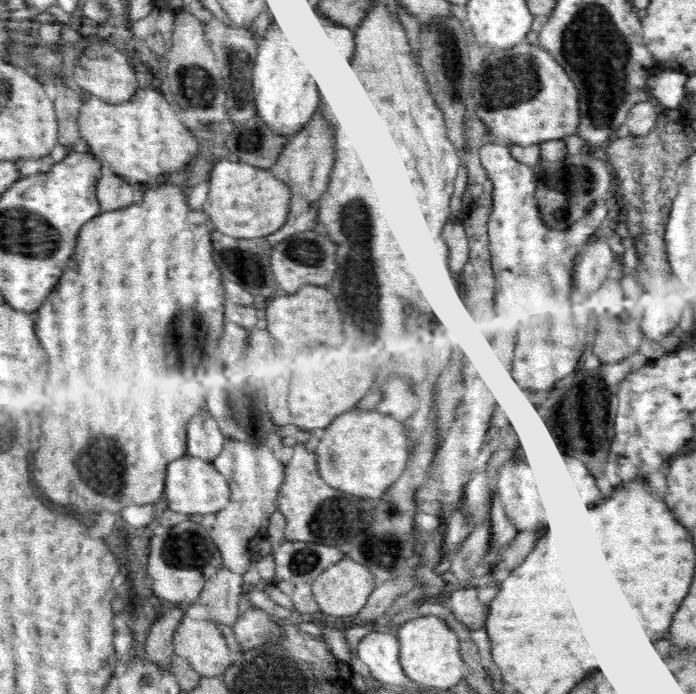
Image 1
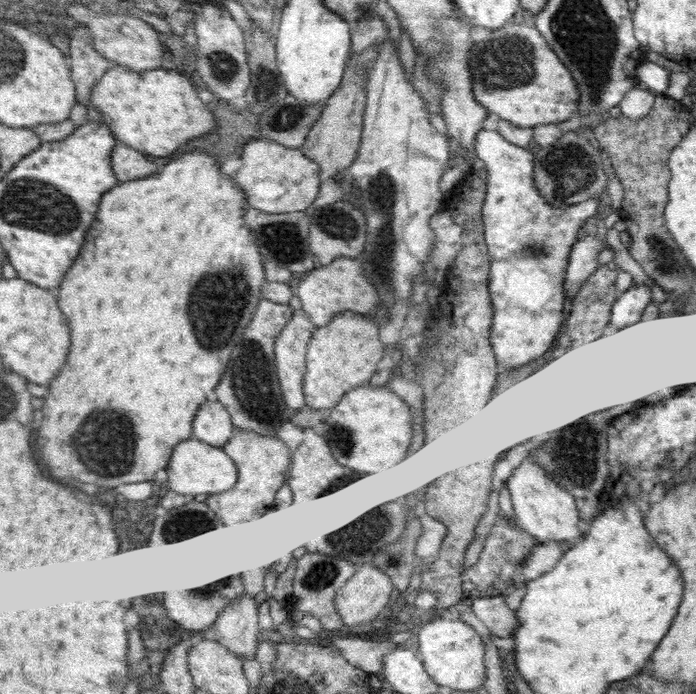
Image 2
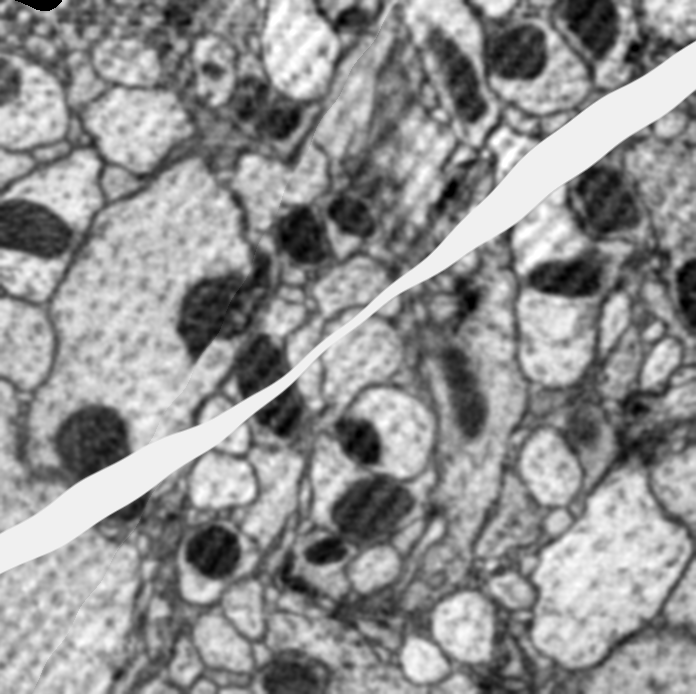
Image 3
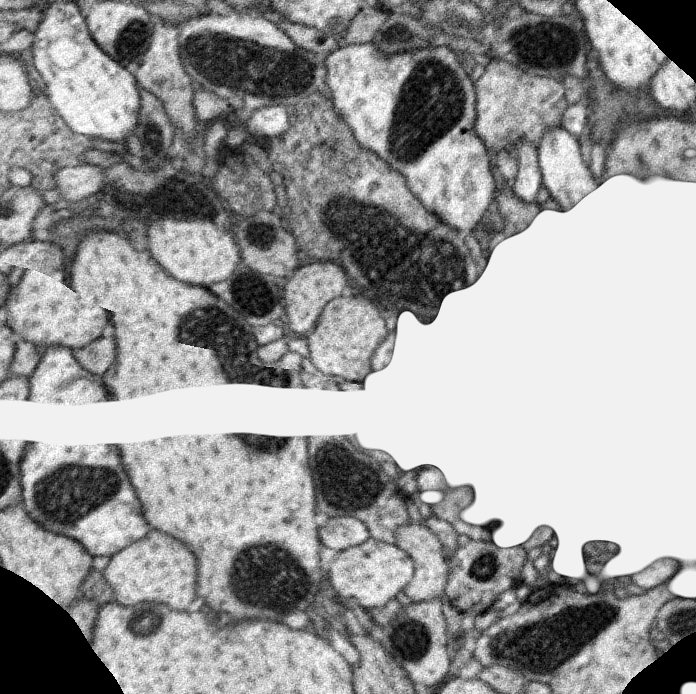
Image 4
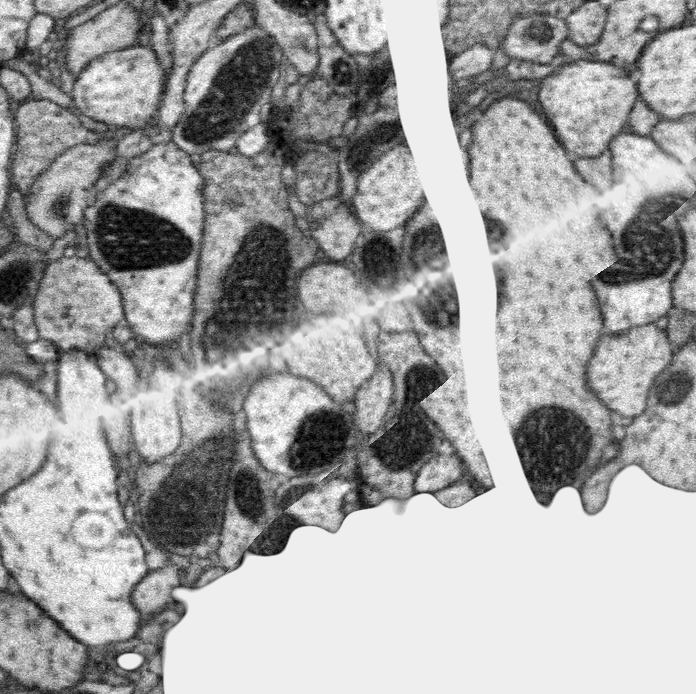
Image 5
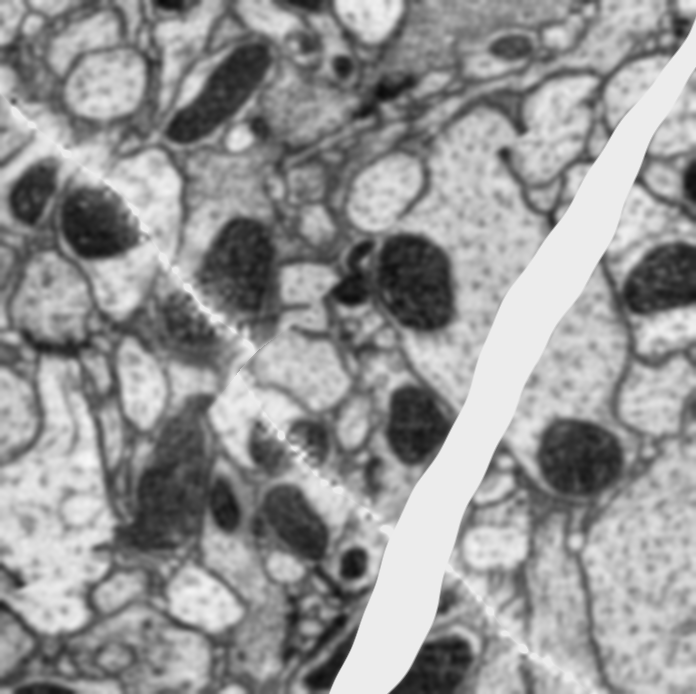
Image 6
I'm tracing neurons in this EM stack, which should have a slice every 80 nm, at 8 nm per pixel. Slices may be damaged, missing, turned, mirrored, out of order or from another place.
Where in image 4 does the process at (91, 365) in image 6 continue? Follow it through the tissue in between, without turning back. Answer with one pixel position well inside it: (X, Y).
(528, 179)

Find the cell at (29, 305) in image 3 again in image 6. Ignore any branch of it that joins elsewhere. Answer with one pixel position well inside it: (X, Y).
(650, 402)

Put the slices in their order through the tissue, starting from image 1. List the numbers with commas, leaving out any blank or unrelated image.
1, 2, 3, 4, 5, 6

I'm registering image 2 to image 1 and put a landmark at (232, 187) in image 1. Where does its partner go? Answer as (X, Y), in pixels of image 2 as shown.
(258, 165)

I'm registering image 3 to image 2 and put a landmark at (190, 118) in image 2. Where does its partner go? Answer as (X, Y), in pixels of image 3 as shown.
(178, 132)

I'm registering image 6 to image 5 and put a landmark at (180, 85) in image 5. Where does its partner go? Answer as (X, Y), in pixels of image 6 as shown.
(175, 83)

